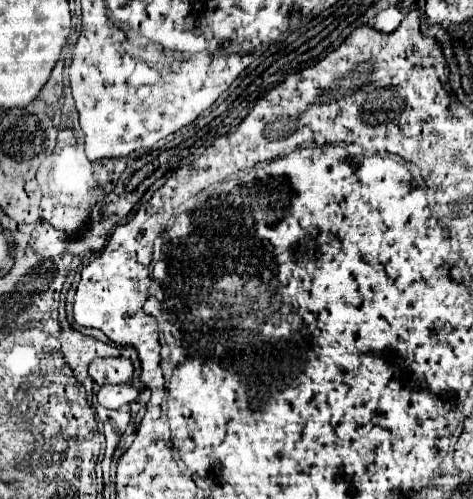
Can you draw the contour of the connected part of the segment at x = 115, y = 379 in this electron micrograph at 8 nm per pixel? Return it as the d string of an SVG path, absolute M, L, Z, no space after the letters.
M98 358L90 364L90 376L96 384L126 384L134 374L130 358Z

